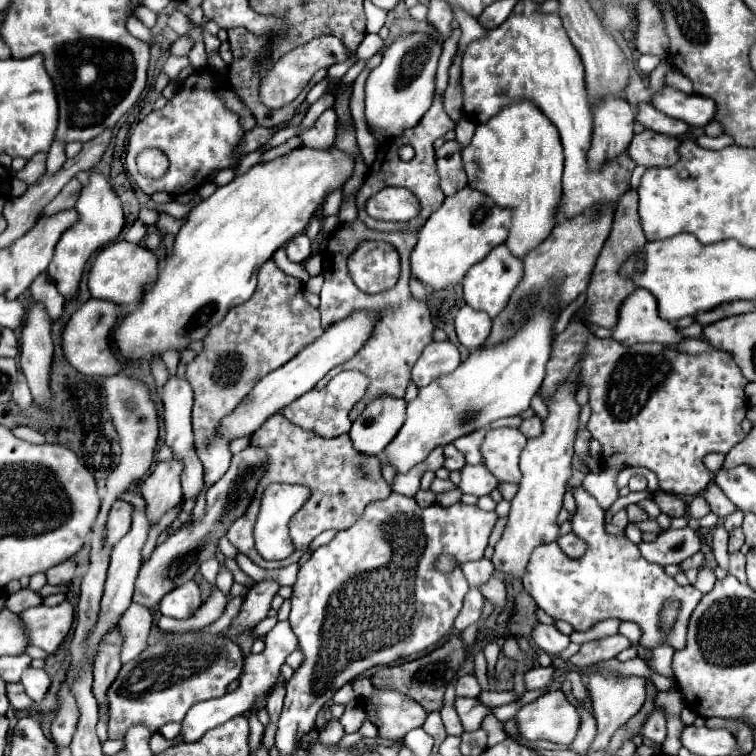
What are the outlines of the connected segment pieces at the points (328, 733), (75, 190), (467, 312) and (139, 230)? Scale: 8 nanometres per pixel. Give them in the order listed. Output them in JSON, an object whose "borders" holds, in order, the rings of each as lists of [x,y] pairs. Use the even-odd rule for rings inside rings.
{"borders":[[[[339,720],[327,722],[327,726],[319,732],[319,740],[323,744],[337,744],[343,736],[345,736],[345,730],[343,730],[343,726],[341,726]]],[[[77,178],[69,180],[69,184],[53,198],[53,202],[49,202],[49,204],[45,206],[43,214],[51,216],[51,214],[57,214],[57,212],[61,212],[61,210],[65,210],[65,208],[73,208],[75,202],[77,202],[77,198],[79,198],[81,188],[83,188],[83,186],[81,186],[81,182],[79,182]]],[[[463,306],[455,316],[455,330],[457,330],[459,342],[465,348],[475,350],[483,346],[483,342],[489,338],[491,318],[487,318],[487,314],[483,312],[471,310],[469,306]]],[[[137,220],[137,222],[129,228],[129,232],[125,234],[125,240],[139,244],[139,242],[145,238],[145,234],[147,234],[147,226],[145,226],[141,220]]]]}

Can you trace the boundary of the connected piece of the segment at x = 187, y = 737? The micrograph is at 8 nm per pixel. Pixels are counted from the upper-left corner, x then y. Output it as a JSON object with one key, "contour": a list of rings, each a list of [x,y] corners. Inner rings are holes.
{"contour":[[[277,622],[275,628],[265,636],[265,644],[267,648],[261,652],[261,654],[253,654],[251,658],[245,658],[245,664],[243,664],[243,674],[241,674],[241,680],[239,680],[239,688],[235,692],[227,692],[225,696],[221,698],[215,698],[215,700],[205,700],[205,702],[199,702],[195,704],[185,720],[181,722],[181,738],[183,742],[197,742],[207,730],[211,728],[217,728],[221,724],[225,724],[227,720],[235,718],[235,716],[241,716],[241,714],[247,714],[261,698],[265,698],[273,686],[277,684],[277,678],[279,678],[279,668],[285,664],[285,658],[297,648],[297,638],[293,636],[292,628],[289,630],[279,630],[283,622]]]}

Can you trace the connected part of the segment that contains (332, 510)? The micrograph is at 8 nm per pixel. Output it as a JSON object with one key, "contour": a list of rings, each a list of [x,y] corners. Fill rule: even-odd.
{"contour":[[[273,414],[269,420],[263,422],[259,430],[251,436],[251,446],[263,448],[267,454],[267,468],[257,484],[255,496],[251,500],[251,506],[247,512],[237,518],[227,532],[229,542],[245,556],[249,556],[257,566],[273,570],[273,568],[285,568],[293,562],[299,562],[303,552],[309,548],[313,538],[317,538],[321,532],[333,528],[333,530],[347,530],[351,524],[355,524],[363,516],[363,508],[373,502],[387,498],[391,494],[391,486],[381,476],[381,458],[361,454],[353,448],[353,442],[349,434],[341,434],[337,438],[325,438],[311,430],[303,430],[301,426],[295,426],[293,422],[287,422],[283,414]],[[273,484],[301,484],[311,490],[305,506],[291,518],[289,532],[295,544],[295,550],[291,556],[279,562],[267,562],[263,560],[253,546],[253,520],[257,518],[259,498],[261,492]]]}

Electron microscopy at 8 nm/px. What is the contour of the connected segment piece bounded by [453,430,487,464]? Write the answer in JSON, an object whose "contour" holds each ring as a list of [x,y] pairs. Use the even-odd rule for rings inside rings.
{"contour":[[[477,430],[475,434],[467,434],[465,438],[457,438],[453,444],[455,448],[461,450],[465,456],[467,464],[483,464],[483,454],[481,454],[481,442],[485,438],[487,430]]]}

